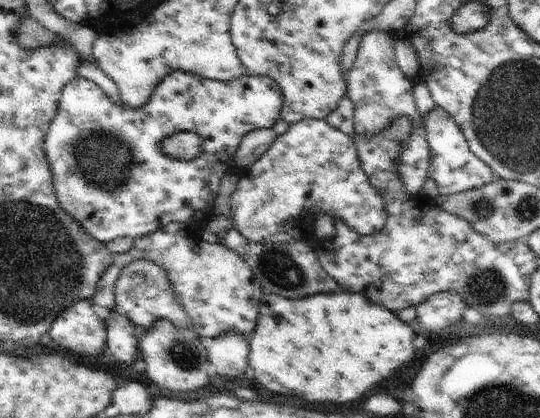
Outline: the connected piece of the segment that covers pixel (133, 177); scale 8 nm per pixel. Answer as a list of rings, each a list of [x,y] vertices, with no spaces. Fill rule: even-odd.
[[[173,71],[157,85],[151,101],[141,109],[113,103],[93,80],[77,76],[61,92],[58,112],[44,143],[59,205],[91,237],[104,243],[116,237],[143,237],[171,222],[192,222],[197,213],[213,207],[221,178],[233,164],[243,137],[251,131],[272,128],[281,119],[282,109],[281,87],[261,75],[241,76],[225,83],[187,71]],[[181,132],[197,133],[203,141],[201,153],[193,161],[167,157],[159,147],[165,137]]]

